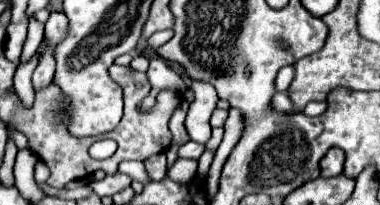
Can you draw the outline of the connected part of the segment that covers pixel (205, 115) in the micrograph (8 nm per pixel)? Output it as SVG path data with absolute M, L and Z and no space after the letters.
M191 82L191 90L195 94L195 100L189 106L185 128L191 136L191 140L195 140L199 144L207 144L207 140L211 138L209 118L211 118L213 110L217 108L219 96L211 84L203 84L203 82Z

